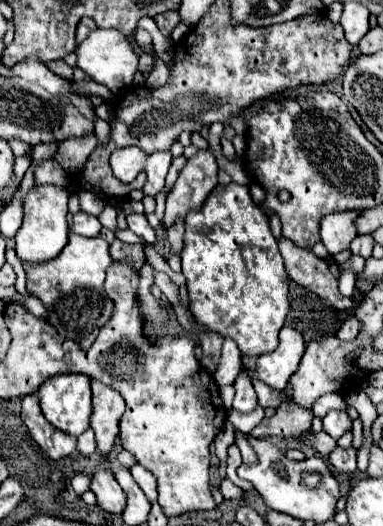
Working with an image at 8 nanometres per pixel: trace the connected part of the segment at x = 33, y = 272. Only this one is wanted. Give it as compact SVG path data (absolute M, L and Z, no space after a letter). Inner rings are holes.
M70 233L68 245L62 253L46 263L30 265L24 263L26 271L26 289L30 295L38 297L48 309L48 323L52 323L62 337L68 337L82 347L90 347L100 331L100 327L110 319L114 303L108 299L104 291L106 267L112 263L108 255L108 243L102 237L80 237ZM84 287L100 287L100 289L84 289ZM84 289L84 291L76 291Z

